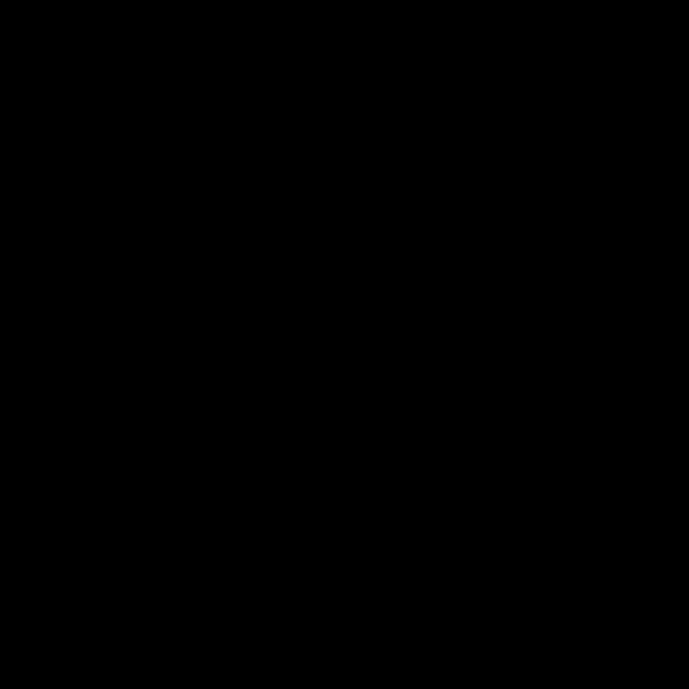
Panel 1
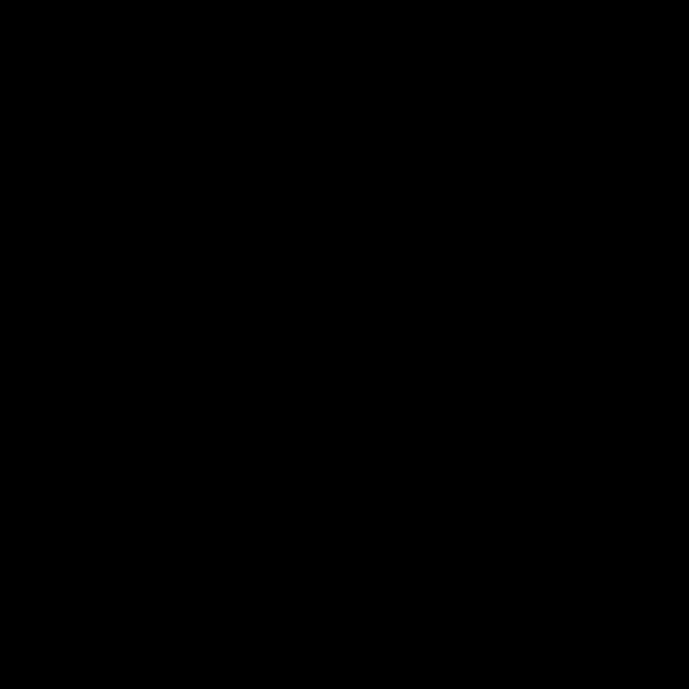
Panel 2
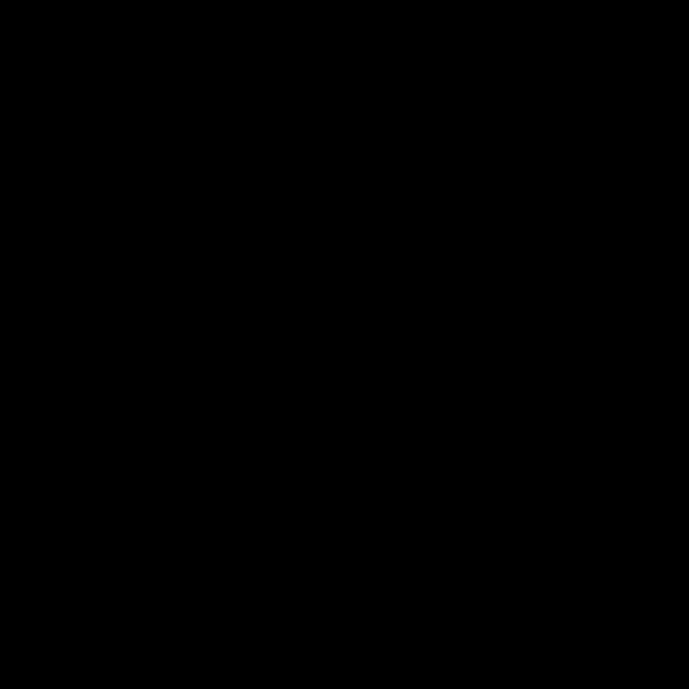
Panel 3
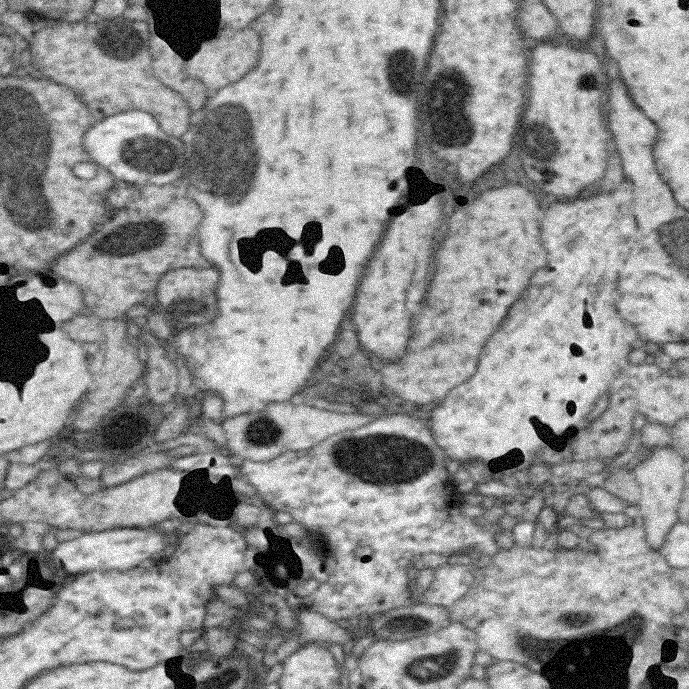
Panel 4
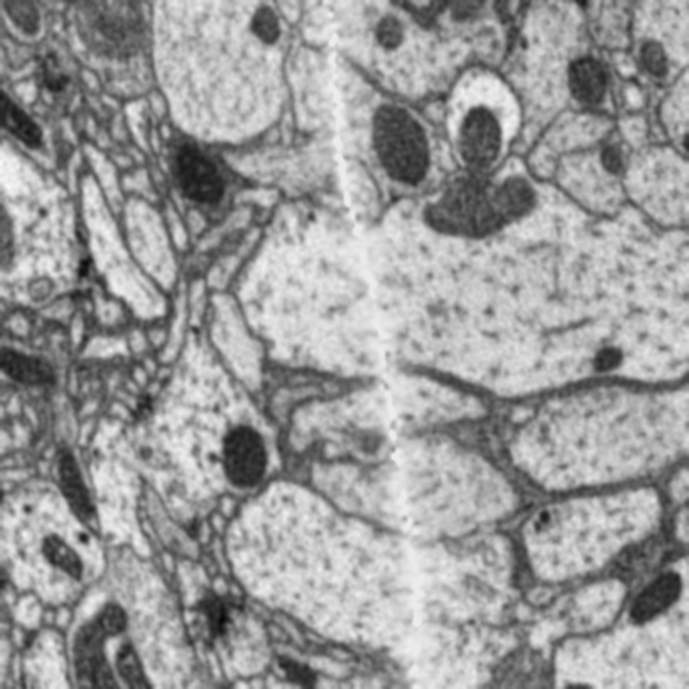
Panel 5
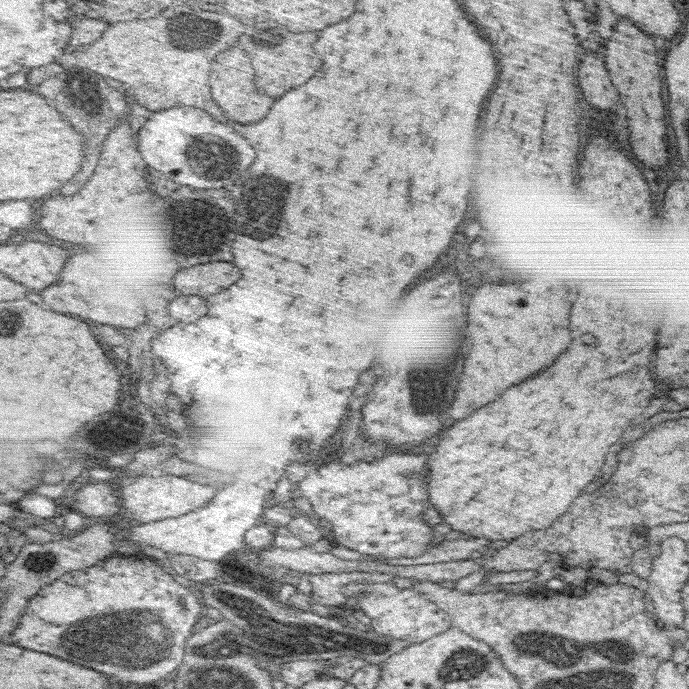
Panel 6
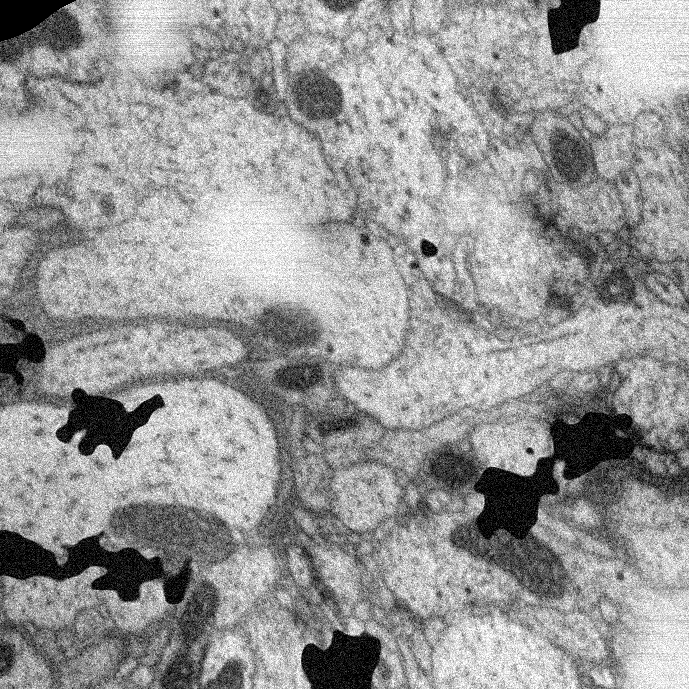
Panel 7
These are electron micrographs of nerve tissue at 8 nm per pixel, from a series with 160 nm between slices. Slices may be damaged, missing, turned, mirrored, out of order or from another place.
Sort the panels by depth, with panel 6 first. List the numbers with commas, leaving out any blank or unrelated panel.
6, 5, 4, 7

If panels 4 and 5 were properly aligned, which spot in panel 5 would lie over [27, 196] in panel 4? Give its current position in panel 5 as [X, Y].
[410, 19]

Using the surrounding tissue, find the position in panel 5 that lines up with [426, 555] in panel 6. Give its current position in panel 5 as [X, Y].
[173, 500]

